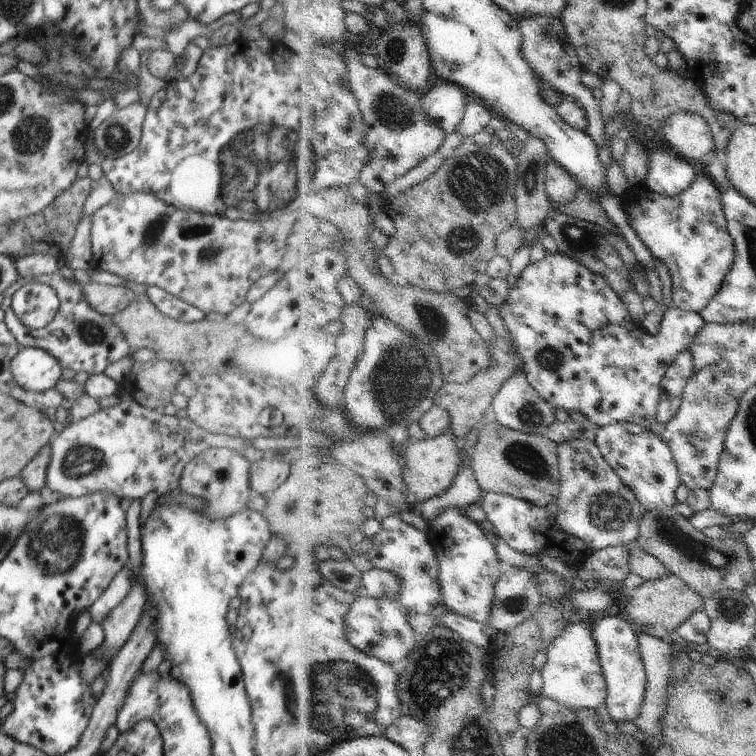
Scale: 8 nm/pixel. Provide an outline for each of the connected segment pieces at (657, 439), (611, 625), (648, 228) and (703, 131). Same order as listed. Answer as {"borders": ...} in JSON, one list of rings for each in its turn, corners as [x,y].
{"borders":[[[[616,422],[601,427],[596,440],[620,478],[634,490],[647,510],[666,510],[678,504],[678,488],[682,486],[681,467],[673,448],[663,435],[634,422]]],[[[617,613],[616,616],[596,620],[592,630],[600,648],[602,664],[608,680],[609,714],[618,722],[635,722],[642,714],[642,706],[645,704],[649,688],[649,676],[635,625],[626,616]]],[[[710,176],[697,177],[690,190],[680,196],[664,196],[646,183],[630,186],[621,199],[621,206],[628,213],[629,224],[652,252],[652,255],[665,264],[674,279],[672,304],[684,310],[704,312],[718,292],[725,286],[726,279],[737,263],[737,240],[730,232],[729,217],[725,211],[724,194]]],[[[678,112],[668,120],[660,134],[686,160],[702,160],[716,150],[714,134],[702,114]]]]}

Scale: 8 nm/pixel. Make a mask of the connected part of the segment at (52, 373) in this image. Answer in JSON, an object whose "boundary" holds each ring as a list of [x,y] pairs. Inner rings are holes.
{"boundary":[[[21,348],[10,366],[16,384],[30,392],[53,389],[63,374],[58,360],[41,348]]]}

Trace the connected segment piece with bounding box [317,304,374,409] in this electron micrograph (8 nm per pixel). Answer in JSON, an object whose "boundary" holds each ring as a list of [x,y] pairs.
{"boundary":[[[354,304],[354,306],[346,306],[346,312],[342,315],[341,320],[335,327],[337,331],[338,354],[328,367],[328,370],[318,380],[318,396],[322,398],[322,404],[328,408],[343,408],[345,406],[345,392],[348,388],[352,372],[358,366],[362,353],[365,351],[365,338],[368,329],[373,324],[372,312],[369,312],[366,306],[362,304]]]}

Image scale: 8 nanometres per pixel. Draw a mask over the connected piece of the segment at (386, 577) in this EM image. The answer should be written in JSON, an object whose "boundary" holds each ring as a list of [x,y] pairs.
{"boundary":[[[374,569],[365,572],[364,584],[358,590],[359,597],[380,597],[398,600],[402,594],[402,578],[390,570]]]}

